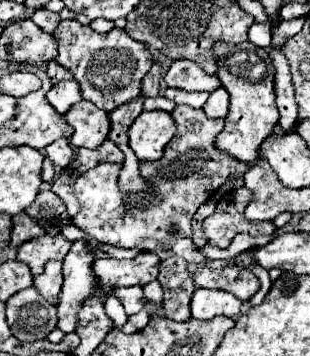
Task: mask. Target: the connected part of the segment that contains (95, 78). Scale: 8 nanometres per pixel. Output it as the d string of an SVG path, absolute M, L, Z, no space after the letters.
M61 20L55 28L55 38L59 42L59 56L55 62L73 72L75 80L81 84L85 100L111 112L141 94L141 80L149 72L153 58L151 52L143 44L135 42L125 30L113 28L107 34L99 34L77 20Z

